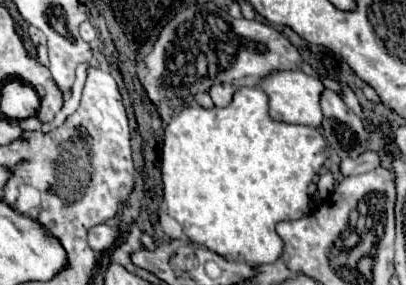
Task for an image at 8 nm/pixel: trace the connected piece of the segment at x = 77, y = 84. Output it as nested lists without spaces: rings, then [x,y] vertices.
[[[82,63],[76,69],[76,77],[70,94],[65,98],[62,110],[56,115],[52,122],[42,125],[42,131],[52,130],[62,125],[66,118],[73,114],[79,107],[82,89],[86,80],[86,71],[89,68],[89,64]]]

